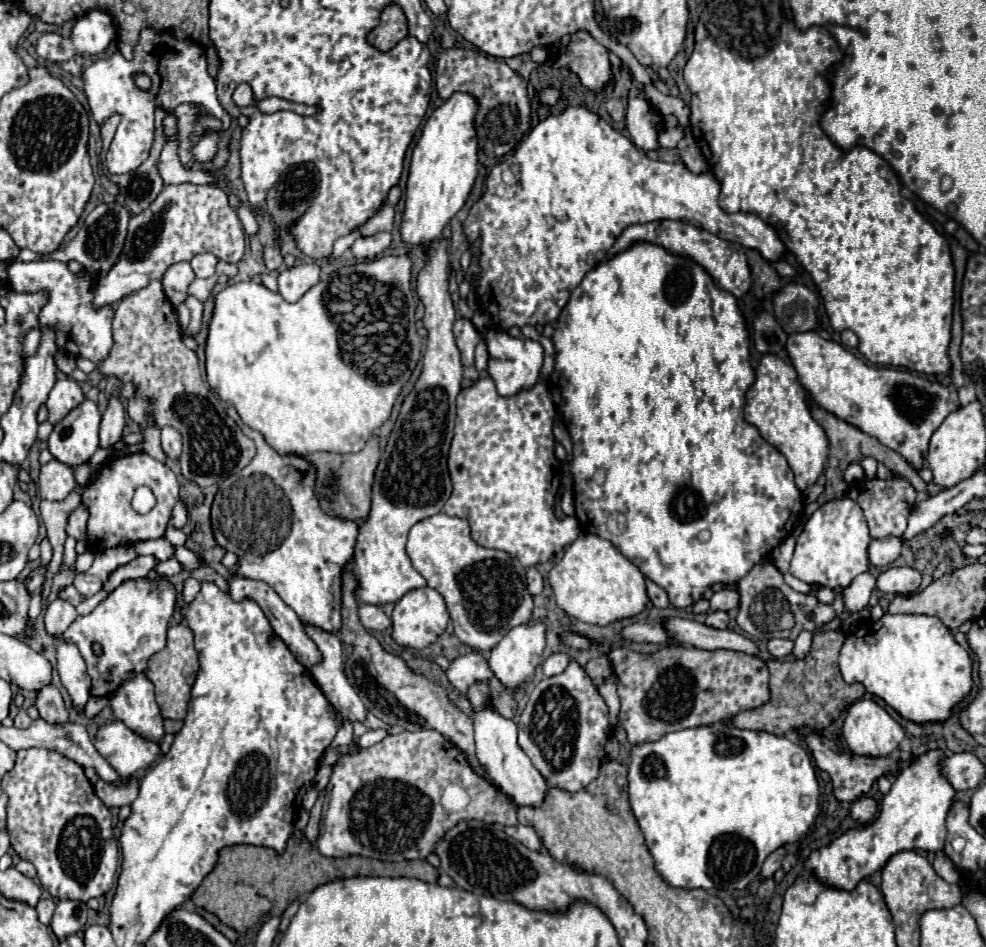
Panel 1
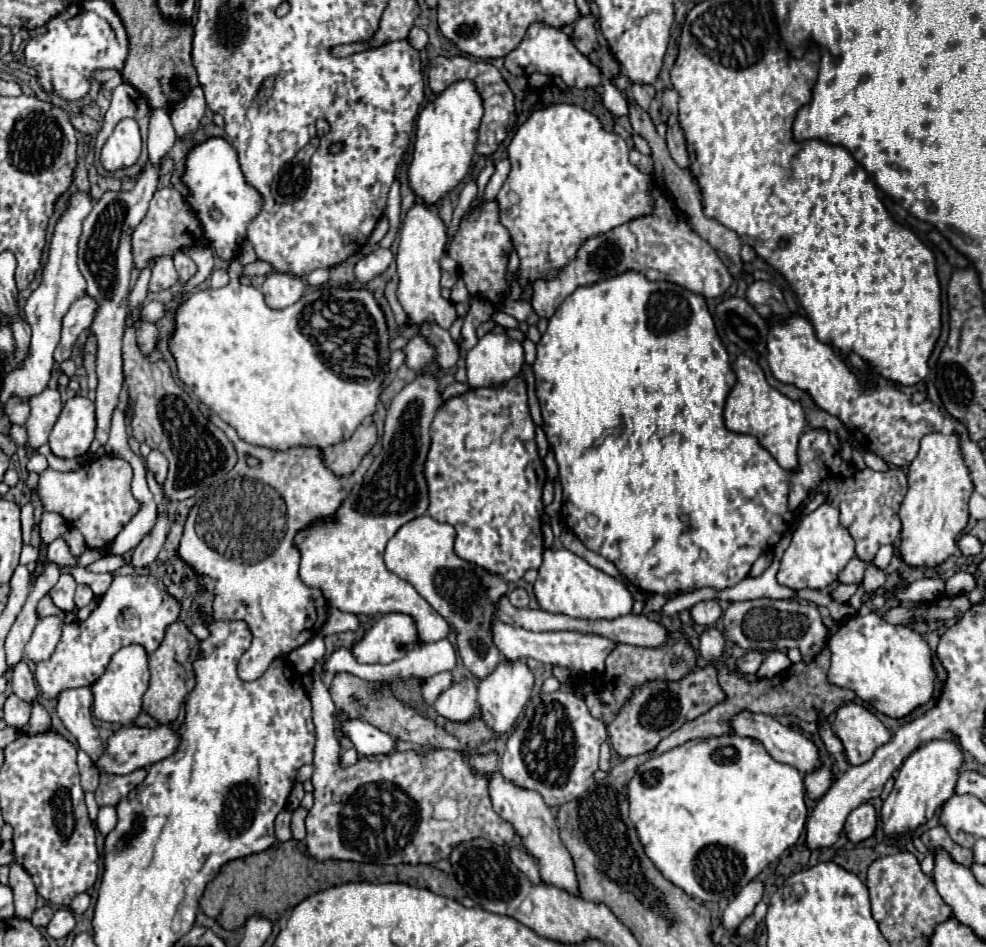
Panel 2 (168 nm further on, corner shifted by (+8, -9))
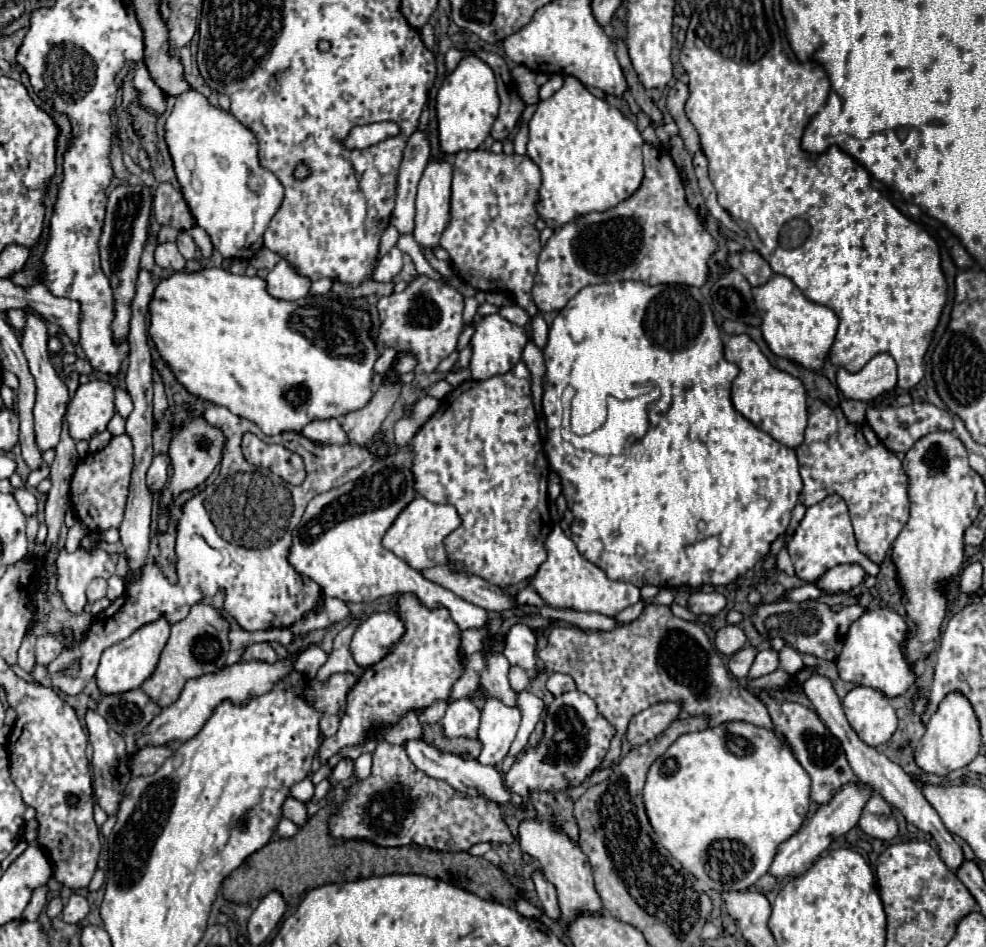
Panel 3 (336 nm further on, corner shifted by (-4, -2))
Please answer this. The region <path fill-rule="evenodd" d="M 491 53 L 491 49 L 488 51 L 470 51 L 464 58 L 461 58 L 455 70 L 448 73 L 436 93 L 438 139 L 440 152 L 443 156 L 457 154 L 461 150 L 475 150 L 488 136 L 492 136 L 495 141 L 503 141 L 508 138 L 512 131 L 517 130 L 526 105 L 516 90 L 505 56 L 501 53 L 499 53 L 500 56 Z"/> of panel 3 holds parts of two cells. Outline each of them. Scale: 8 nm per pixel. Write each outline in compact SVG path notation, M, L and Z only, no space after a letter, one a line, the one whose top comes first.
M491 49L469 52L469 54L478 56L487 62L495 74L500 106L495 123L491 127L490 136L495 141L503 141L512 131L517 130L526 105L516 90L505 56L501 53L499 53L500 56L491 53Z
M473 54L461 58L455 70L448 73L436 93L440 152L443 156L461 150L475 150L481 146L490 130L500 106L496 77L487 62Z

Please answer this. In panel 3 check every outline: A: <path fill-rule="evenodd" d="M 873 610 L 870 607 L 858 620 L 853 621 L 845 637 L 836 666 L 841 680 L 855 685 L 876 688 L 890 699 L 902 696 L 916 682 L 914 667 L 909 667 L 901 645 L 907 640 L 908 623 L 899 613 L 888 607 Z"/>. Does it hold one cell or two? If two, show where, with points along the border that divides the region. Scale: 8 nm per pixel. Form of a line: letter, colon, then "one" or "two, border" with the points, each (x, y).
A: one

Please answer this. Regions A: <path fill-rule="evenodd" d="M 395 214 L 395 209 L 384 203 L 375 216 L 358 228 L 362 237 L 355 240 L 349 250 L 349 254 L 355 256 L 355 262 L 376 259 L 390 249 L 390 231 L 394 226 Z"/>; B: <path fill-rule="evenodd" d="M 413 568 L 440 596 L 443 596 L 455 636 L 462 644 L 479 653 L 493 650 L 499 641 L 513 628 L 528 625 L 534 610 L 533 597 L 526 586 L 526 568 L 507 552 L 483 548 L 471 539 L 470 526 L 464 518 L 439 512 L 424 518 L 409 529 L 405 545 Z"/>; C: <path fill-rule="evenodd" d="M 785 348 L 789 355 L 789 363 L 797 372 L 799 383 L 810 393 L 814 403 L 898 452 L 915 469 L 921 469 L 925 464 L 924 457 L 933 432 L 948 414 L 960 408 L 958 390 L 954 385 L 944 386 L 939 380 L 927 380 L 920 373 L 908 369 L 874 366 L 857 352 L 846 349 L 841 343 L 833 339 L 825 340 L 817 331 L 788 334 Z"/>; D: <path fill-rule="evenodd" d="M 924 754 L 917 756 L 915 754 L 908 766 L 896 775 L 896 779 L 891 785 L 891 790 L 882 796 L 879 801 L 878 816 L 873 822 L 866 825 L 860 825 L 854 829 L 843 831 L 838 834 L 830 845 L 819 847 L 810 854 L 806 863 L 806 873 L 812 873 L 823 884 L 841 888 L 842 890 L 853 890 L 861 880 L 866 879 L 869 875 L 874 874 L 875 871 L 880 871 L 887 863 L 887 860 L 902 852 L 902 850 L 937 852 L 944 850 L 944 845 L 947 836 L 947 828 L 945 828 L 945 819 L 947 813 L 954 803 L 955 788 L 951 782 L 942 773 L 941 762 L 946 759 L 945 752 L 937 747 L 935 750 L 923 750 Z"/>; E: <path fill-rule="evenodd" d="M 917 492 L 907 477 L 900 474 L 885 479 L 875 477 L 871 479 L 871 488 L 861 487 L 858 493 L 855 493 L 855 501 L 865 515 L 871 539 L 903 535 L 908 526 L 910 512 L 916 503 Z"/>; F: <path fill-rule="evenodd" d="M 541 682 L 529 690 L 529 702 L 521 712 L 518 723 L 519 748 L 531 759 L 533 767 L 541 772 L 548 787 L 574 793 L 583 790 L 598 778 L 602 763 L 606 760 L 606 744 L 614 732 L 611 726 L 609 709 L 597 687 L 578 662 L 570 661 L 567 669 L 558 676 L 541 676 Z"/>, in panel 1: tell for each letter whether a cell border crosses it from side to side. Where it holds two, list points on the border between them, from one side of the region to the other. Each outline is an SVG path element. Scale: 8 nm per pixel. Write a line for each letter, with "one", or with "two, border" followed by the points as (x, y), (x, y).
A: two, border (389, 232), (379, 231), (362, 237)
B: one
C: one
D: one
E: one
F: one

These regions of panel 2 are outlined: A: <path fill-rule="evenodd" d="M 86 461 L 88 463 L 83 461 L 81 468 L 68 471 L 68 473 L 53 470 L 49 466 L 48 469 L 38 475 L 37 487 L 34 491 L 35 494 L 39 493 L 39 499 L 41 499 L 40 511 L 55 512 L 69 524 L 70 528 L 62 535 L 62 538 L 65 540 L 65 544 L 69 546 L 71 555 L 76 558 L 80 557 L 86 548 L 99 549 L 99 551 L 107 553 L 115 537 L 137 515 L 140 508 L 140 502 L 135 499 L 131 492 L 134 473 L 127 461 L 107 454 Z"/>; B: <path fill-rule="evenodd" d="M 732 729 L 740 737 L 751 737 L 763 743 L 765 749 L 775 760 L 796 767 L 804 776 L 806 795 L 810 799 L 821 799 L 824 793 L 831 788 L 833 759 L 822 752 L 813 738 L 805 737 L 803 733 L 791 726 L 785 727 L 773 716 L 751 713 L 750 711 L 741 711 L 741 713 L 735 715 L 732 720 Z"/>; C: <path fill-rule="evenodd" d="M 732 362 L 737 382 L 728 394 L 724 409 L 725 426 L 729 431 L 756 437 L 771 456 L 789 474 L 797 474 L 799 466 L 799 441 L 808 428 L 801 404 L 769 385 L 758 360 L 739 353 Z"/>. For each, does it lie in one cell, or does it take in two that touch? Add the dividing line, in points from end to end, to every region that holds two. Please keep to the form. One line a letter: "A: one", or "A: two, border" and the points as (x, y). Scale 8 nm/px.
A: two, border (70, 527), (75, 527), (82, 534), (86, 547)
B: two, border (822, 752), (819, 755), (820, 765), (803, 775)
C: one

